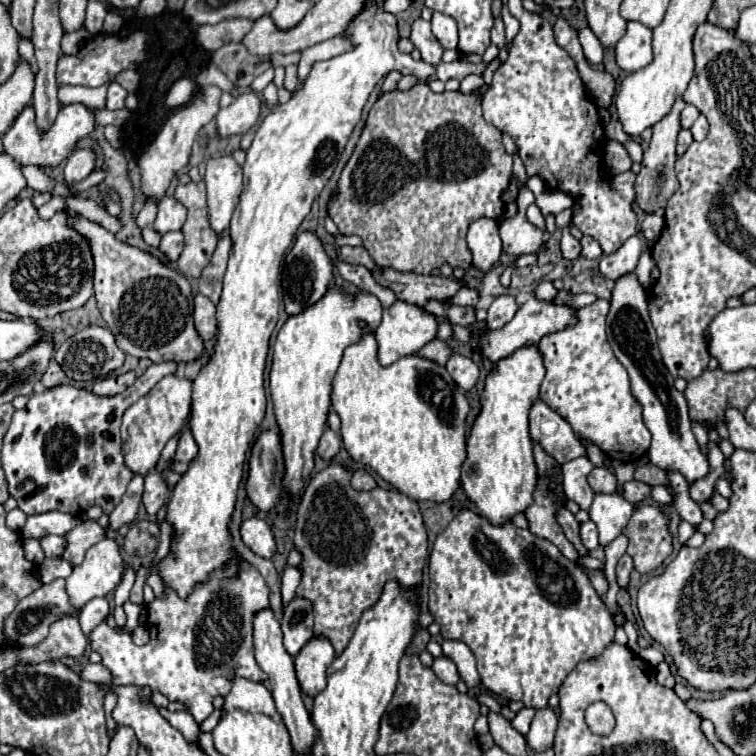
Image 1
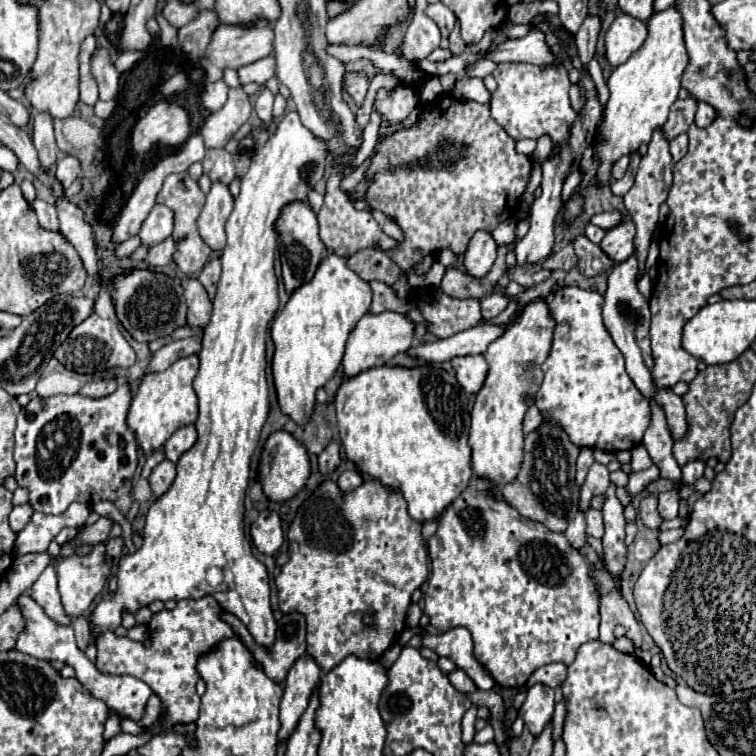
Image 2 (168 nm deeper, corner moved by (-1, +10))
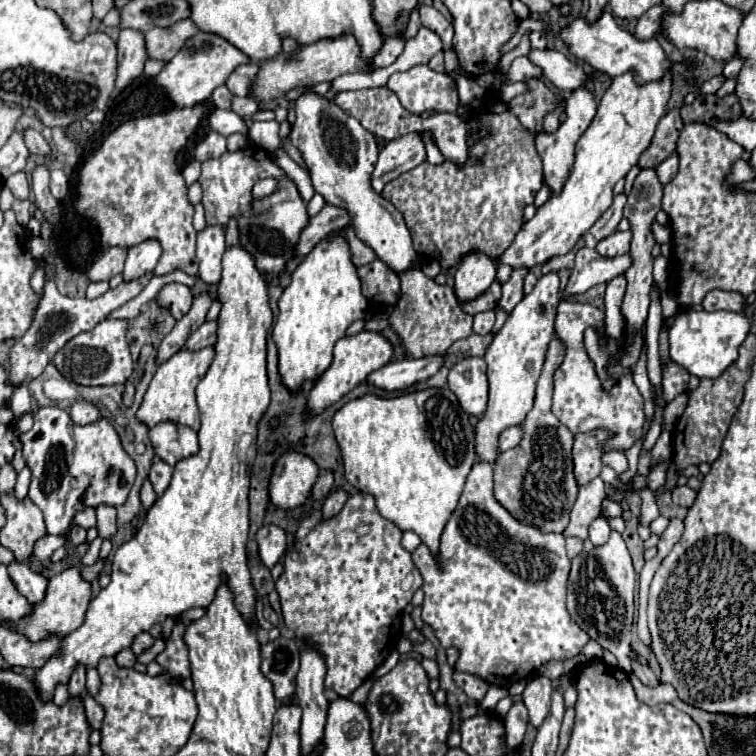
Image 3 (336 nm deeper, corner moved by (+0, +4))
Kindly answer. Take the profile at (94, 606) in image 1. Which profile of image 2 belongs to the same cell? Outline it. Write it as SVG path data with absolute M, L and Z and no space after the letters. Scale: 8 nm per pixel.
M82 614L76 618L76 622L72 622L72 628L76 632L76 642L80 646L80 650L84 650L90 642L90 624L88 624L88 614Z

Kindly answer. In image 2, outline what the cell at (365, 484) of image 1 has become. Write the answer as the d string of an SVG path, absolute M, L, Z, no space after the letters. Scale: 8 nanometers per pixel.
M346 470L346 472L342 472L340 478L338 478L338 486L340 486L340 490L344 490L344 492L352 492L352 490L358 488L362 482L364 482L364 478L362 478L362 474L360 474L358 470Z

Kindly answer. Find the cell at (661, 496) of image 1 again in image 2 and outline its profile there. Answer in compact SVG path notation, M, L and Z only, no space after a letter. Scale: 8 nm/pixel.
M676 490L658 494L658 512L664 520L672 520L678 516L678 492Z

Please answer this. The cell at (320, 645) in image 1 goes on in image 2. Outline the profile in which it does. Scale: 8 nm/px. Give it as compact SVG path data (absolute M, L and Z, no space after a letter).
M308 654L298 658L290 668L286 676L284 696L280 702L280 722L282 722L282 728L278 734L280 740L286 740L294 732L294 726L298 724L300 716L308 708L312 694L320 686L320 676L322 676L322 670L318 662Z

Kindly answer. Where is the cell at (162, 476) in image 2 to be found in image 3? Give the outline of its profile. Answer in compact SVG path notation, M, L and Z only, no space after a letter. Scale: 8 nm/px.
M155 462L153 466L151 466L151 472L149 472L149 482L153 484L153 490L157 492L157 496L161 496L165 490L167 490L167 486L169 486L169 482L171 482L171 476L173 476L173 468L169 466L169 464L165 464L165 462Z

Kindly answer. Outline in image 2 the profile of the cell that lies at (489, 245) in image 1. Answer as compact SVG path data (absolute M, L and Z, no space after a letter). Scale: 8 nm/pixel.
M476 230L476 234L472 236L472 240L468 244L468 250L464 254L466 272L476 278L484 276L496 260L496 250L498 250L498 246L496 246L492 234L488 230Z

